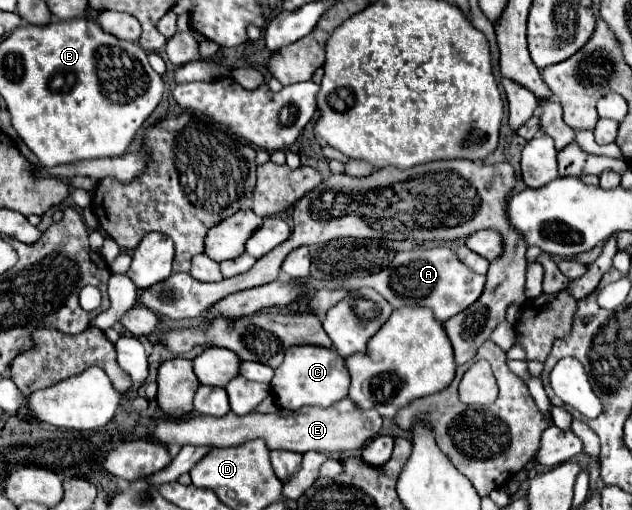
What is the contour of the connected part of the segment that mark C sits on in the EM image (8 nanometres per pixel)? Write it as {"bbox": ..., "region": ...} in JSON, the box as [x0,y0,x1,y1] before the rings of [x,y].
{"bbox":[271,345,351,411],"region":[[[303,345],[303,347],[289,347],[287,349],[283,363],[275,369],[271,389],[283,409],[295,411],[305,405],[329,407],[333,403],[345,399],[347,391],[349,391],[349,383],[351,383],[349,371],[345,367],[343,357],[339,357],[337,351],[325,349],[325,347]]]}

